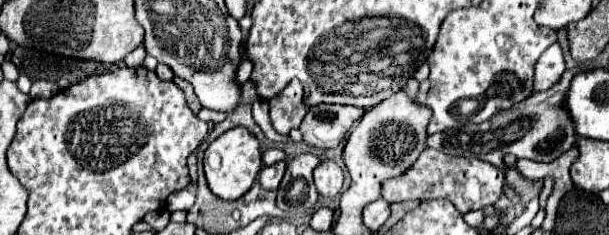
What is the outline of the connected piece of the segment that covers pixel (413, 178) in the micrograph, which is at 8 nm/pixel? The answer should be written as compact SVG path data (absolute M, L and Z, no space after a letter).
M424 149L414 165L394 179L382 181L382 197L388 203L394 201L432 201L432 199L448 199L460 213L468 213L472 209L488 209L492 207L504 187L504 171L484 163L480 159L452 157L440 153L436 149Z

